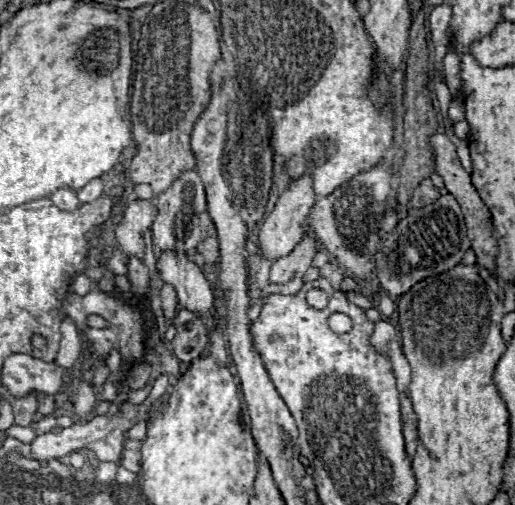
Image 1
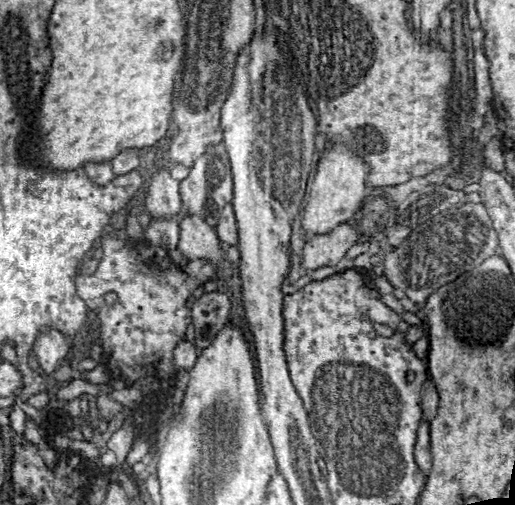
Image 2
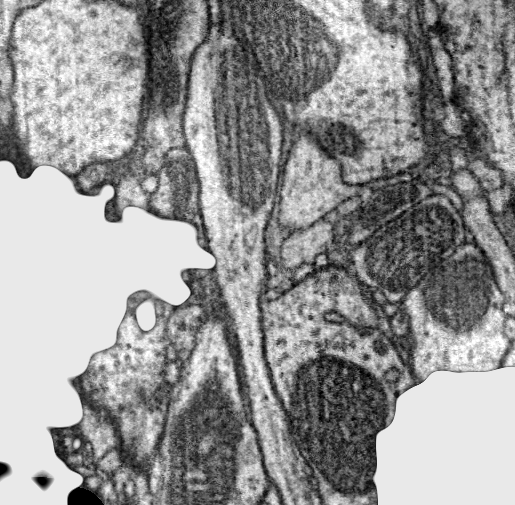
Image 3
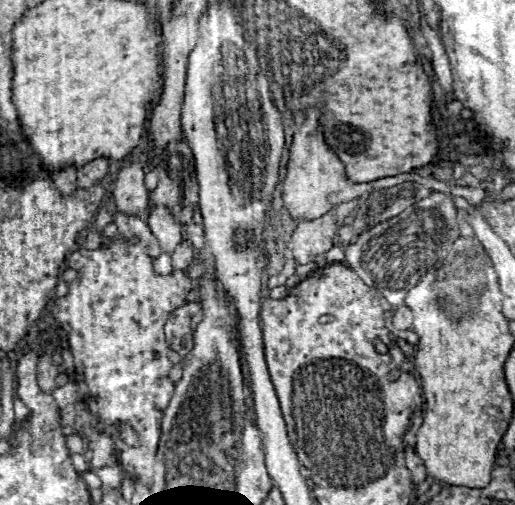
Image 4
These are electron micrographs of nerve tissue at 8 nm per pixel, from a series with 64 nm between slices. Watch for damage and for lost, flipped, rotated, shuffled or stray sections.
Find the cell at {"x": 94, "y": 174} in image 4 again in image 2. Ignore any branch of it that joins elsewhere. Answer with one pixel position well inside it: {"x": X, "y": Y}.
{"x": 128, "y": 161}

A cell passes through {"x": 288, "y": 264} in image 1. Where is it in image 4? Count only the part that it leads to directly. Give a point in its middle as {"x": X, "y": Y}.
{"x": 312, "y": 238}

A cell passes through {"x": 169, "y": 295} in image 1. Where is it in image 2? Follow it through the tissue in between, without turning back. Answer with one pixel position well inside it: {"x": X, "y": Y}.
{"x": 202, "y": 271}

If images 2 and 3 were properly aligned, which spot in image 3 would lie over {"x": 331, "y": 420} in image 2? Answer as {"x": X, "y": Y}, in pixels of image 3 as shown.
{"x": 316, "y": 423}

